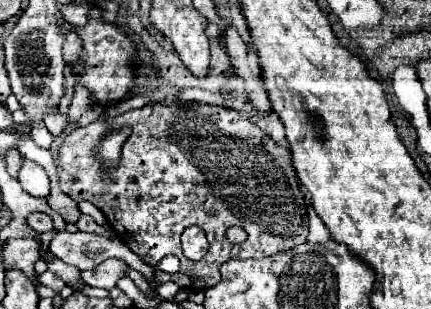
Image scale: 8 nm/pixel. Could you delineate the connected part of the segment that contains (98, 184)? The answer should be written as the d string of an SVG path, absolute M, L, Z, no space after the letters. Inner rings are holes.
M147 104L139 110L125 112L121 116L91 122L83 128L75 128L59 148L59 178L61 190L69 194L75 202L89 200L105 216L111 228L143 262L155 268L155 280L167 282L169 274L161 272L157 266L163 256L175 254L181 260L181 274L191 278L191 290L209 290L219 282L219 266L231 258L267 258L283 250L291 250L307 242L309 234L309 214L303 188L299 186L297 172L293 168L293 156L289 148L277 146L271 136L267 136L259 126L245 120L237 110L209 106L209 104ZM131 128L127 136L119 164L107 168L101 158L95 156L95 148L101 144L103 134L109 130ZM197 224L205 230L211 244L211 254L205 254L199 262L191 262L181 252L181 232ZM229 226L241 226L249 238L243 246L231 246L225 240L225 230Z

